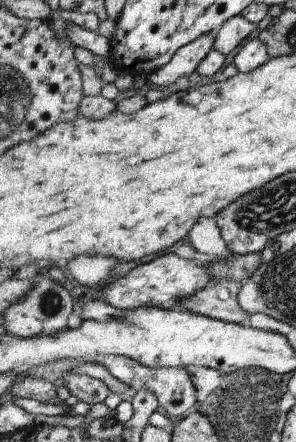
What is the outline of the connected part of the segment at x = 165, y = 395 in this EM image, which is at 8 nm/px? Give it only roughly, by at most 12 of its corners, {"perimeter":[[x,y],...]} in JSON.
{"perimeter":[[124,355],[98,357],[127,388],[150,391],[168,418],[196,404],[186,367],[150,368]]}

